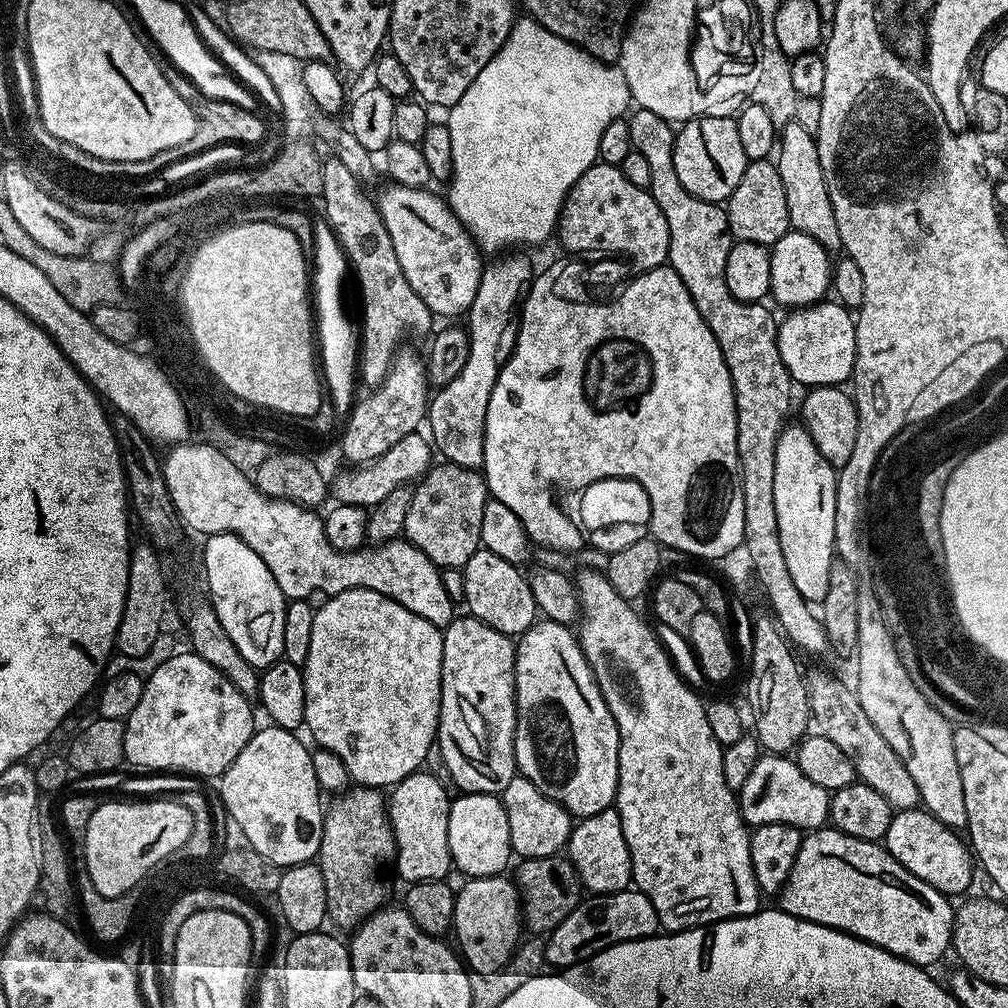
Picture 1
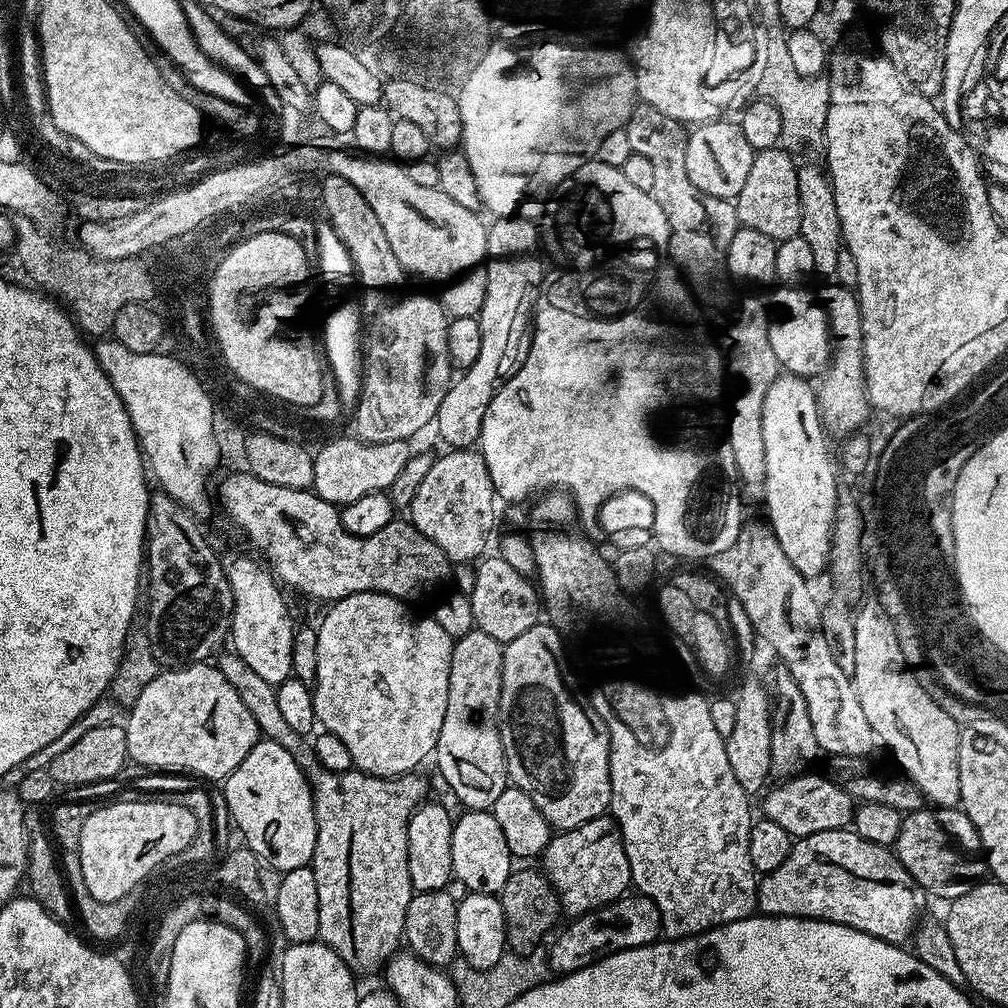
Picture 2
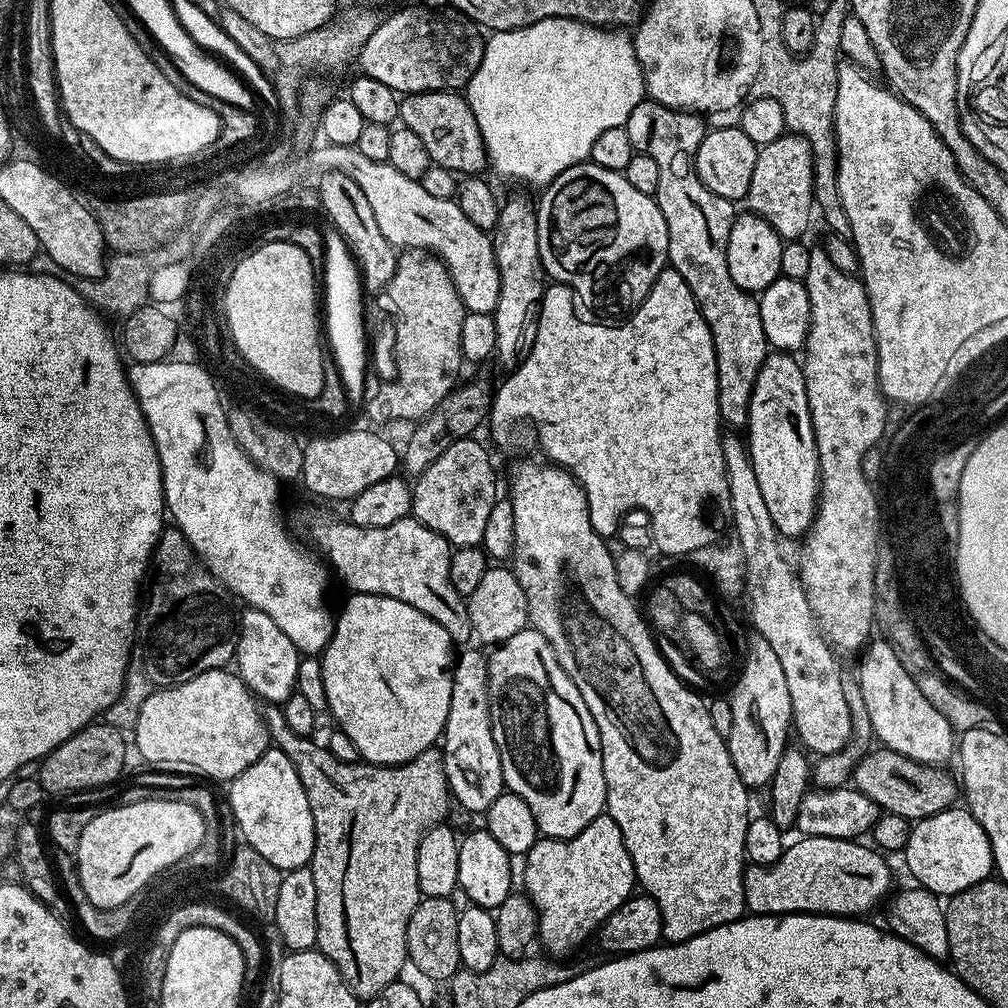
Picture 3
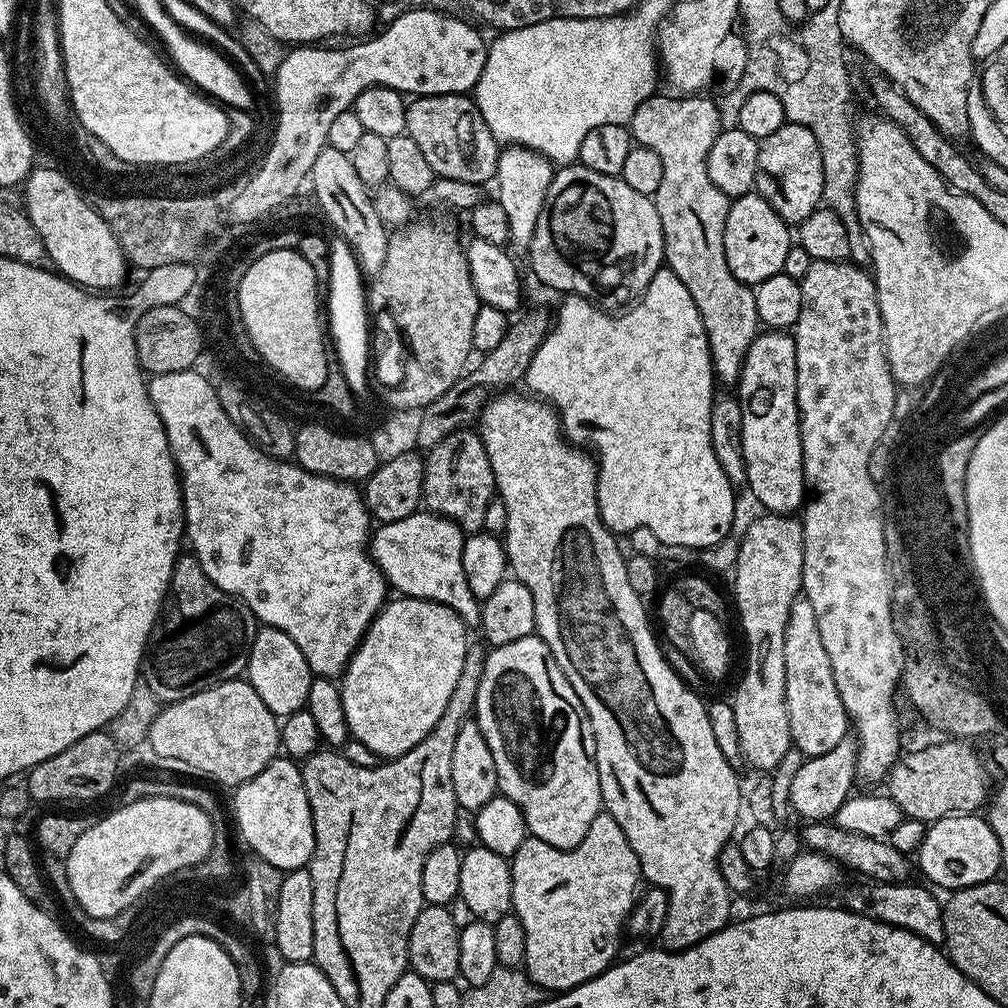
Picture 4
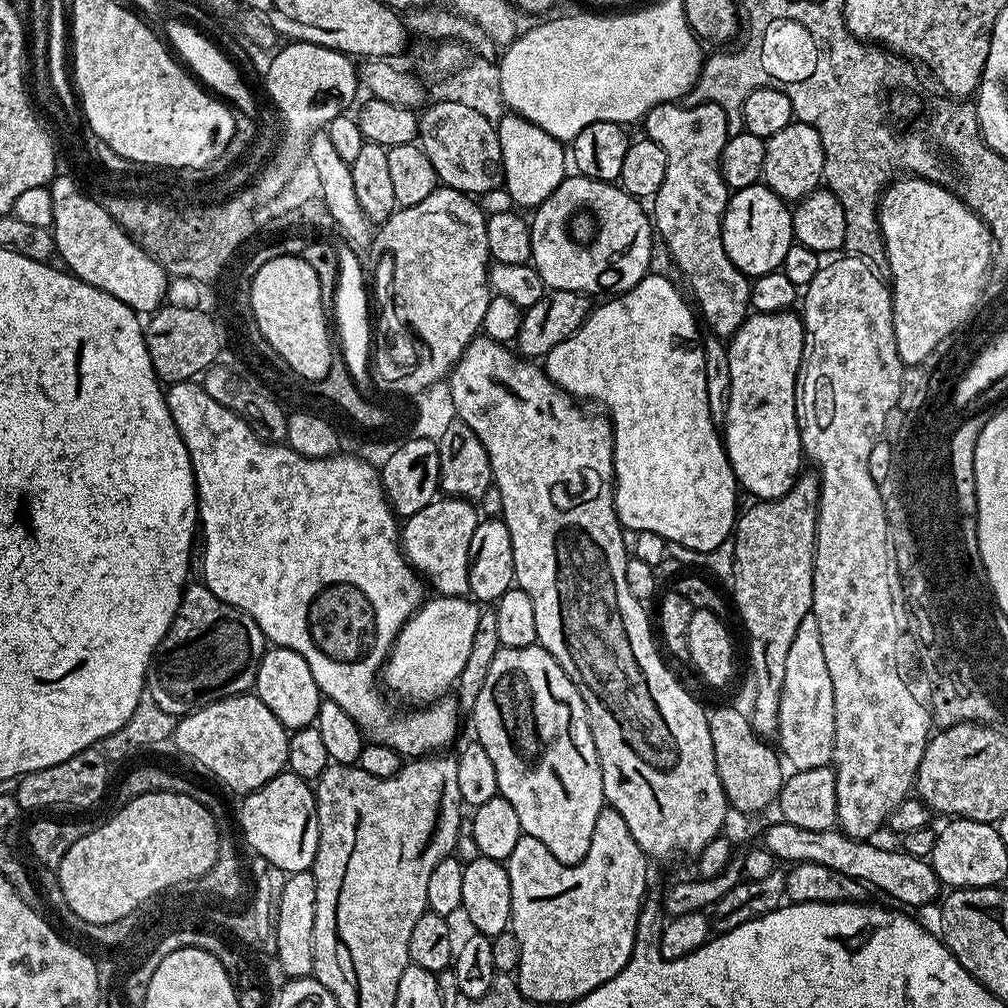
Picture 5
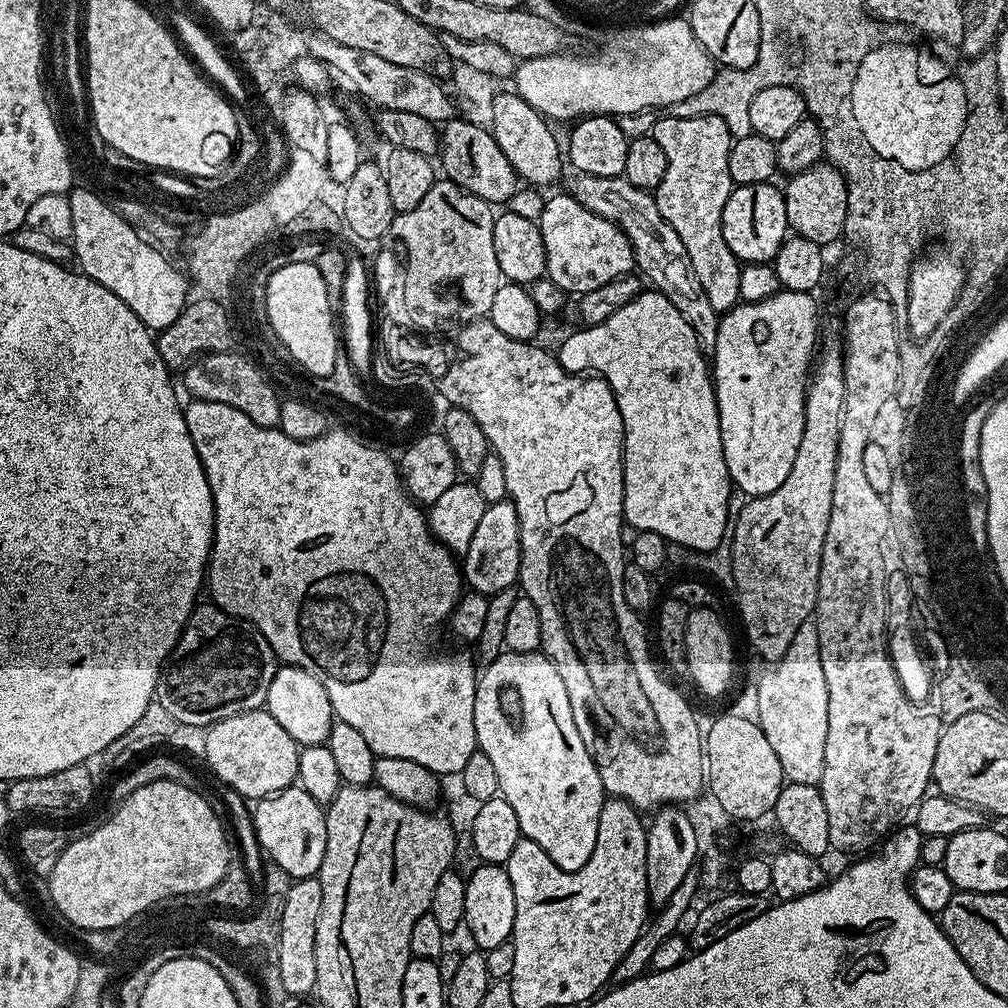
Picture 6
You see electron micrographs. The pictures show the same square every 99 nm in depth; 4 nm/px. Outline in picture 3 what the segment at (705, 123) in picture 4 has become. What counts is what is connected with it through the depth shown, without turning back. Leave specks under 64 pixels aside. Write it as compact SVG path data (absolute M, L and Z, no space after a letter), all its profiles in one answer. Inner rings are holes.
M641 98L637 104L632 105L626 127L633 149L636 152L645 152L647 156L654 158L654 162L658 162L658 190L654 199L662 210L662 218L666 218L668 227L668 264L674 270L678 270L682 278L686 278L686 286L690 286L690 294L694 294L694 302L712 335L718 374L718 410L721 421L727 427L728 424L732 427L729 429L744 430L748 427L750 394L754 390L758 370L764 359L768 357L770 345L762 330L757 297L751 292L742 290L734 282L734 278L730 278L730 266L726 262L726 246L730 238L732 221L738 215L737 209L732 209L735 208L733 201L722 198L708 189L696 173L698 146L706 131L706 124L704 125L700 120L703 119L695 112L686 112L682 108L667 108L656 100Z

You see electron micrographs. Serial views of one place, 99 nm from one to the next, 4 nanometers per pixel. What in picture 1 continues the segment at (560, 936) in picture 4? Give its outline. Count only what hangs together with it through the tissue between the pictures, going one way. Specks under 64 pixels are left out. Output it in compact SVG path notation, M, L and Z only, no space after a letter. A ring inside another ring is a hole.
M615 807L583 817L572 829L572 837L566 845L566 855L576 867L581 885L589 893L622 892L632 884L632 859Z

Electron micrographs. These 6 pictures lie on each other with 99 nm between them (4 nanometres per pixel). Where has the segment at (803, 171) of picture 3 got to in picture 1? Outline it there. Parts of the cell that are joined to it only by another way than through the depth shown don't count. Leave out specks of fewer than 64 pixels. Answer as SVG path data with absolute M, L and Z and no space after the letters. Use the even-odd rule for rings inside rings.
M771 159L749 162L742 174L742 182L738 182L738 186L734 186L734 190L728 196L726 211L728 231L736 240L771 246L778 242L778 238L782 238L790 231L790 214L786 210L786 190Z

